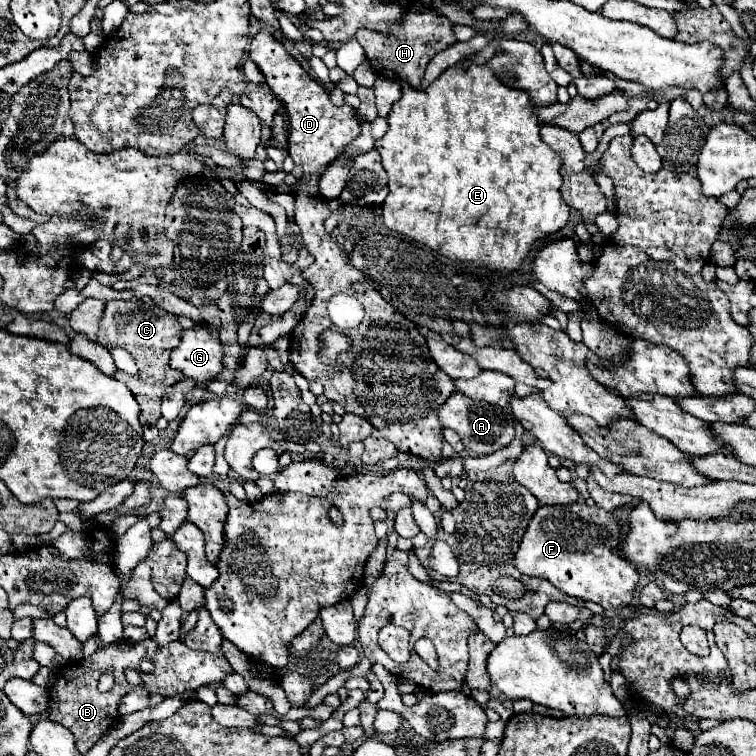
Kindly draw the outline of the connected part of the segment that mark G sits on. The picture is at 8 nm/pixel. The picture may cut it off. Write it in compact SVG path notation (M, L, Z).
M195 326L191 330L183 330L181 344L171 352L171 368L183 372L187 378L195 380L197 384L205 384L213 380L223 370L223 344L219 342L217 328L211 326Z

